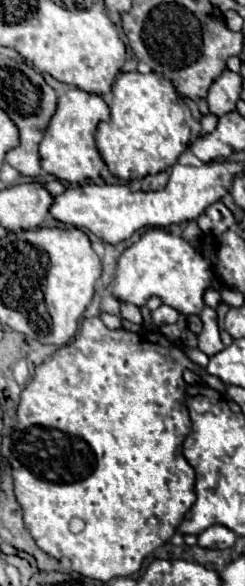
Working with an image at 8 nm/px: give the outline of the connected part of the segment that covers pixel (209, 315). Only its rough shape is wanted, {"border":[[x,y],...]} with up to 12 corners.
{"border":[[216,310],[200,312],[202,332],[198,350],[214,356],[224,348],[220,340]]}

